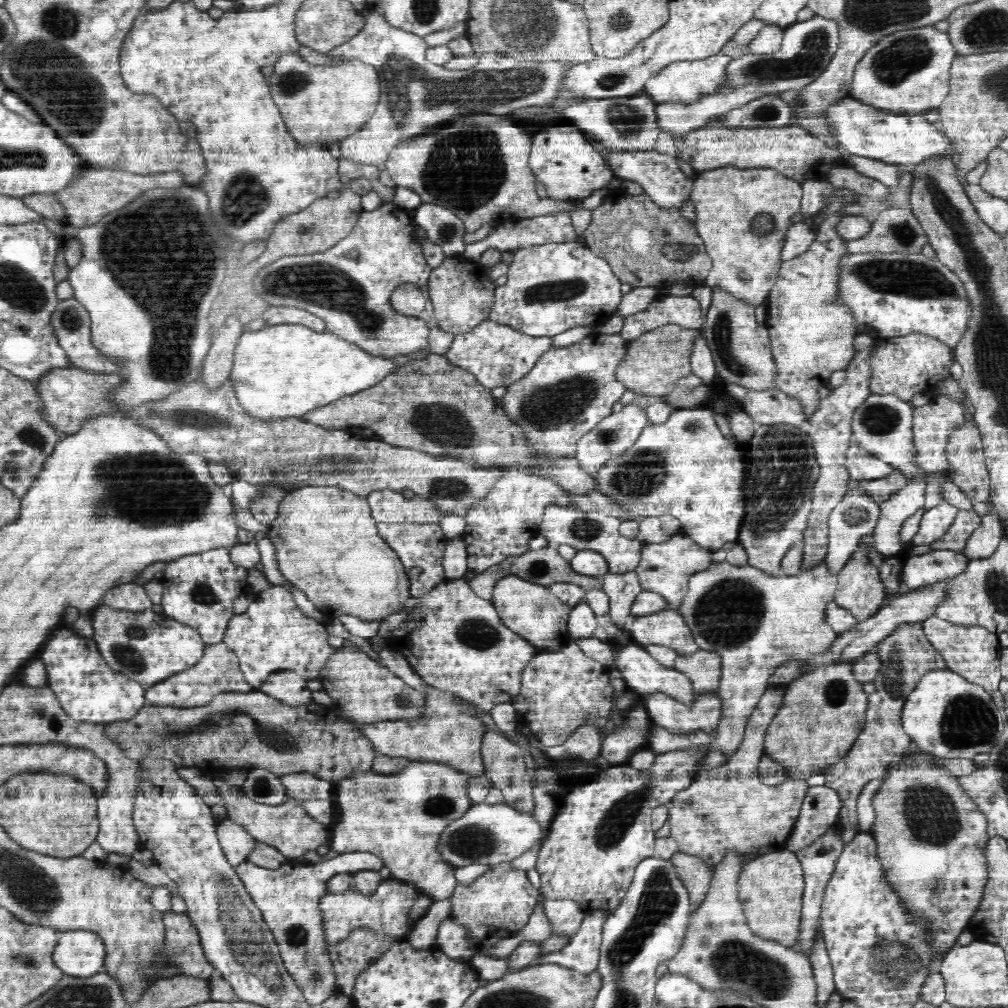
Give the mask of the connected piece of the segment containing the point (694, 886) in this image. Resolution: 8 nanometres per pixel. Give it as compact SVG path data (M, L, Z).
M678 852L670 859L686 891L690 893L690 905L694 911L702 904L709 891L713 871L698 856Z

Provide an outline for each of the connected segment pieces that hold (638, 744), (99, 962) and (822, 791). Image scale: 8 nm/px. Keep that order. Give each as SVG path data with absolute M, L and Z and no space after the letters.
M642 703L633 704L624 714L628 723L617 728L601 744L601 757L612 766L627 764L640 750L649 748L652 722Z
M89 929L63 931L53 952L53 961L65 975L88 977L105 964L102 937Z
M824 786L809 787L800 816L789 836L788 849L796 853L818 840L831 825L837 825L842 801Z

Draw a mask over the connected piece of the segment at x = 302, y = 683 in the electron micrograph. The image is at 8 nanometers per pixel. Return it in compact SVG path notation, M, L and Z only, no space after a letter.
M293 670L278 671L270 674L256 690L281 700L284 704L298 706L309 704L313 700L306 681Z

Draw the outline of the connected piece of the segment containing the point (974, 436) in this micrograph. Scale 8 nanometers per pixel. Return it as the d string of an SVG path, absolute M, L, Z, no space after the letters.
M967 416L962 426L958 426L946 444L946 457L948 457L948 468L946 475L960 490L966 493L969 499L988 504L991 498L991 480L985 463L985 454L981 441L981 434L972 417Z

